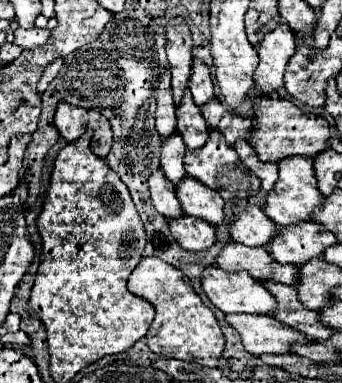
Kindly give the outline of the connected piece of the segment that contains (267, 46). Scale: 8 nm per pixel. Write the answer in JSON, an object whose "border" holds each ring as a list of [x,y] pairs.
{"border":[[[279,24],[273,32],[265,34],[257,48],[259,64],[253,80],[263,94],[271,94],[283,86],[285,68],[295,54],[295,34],[287,24]]]}

